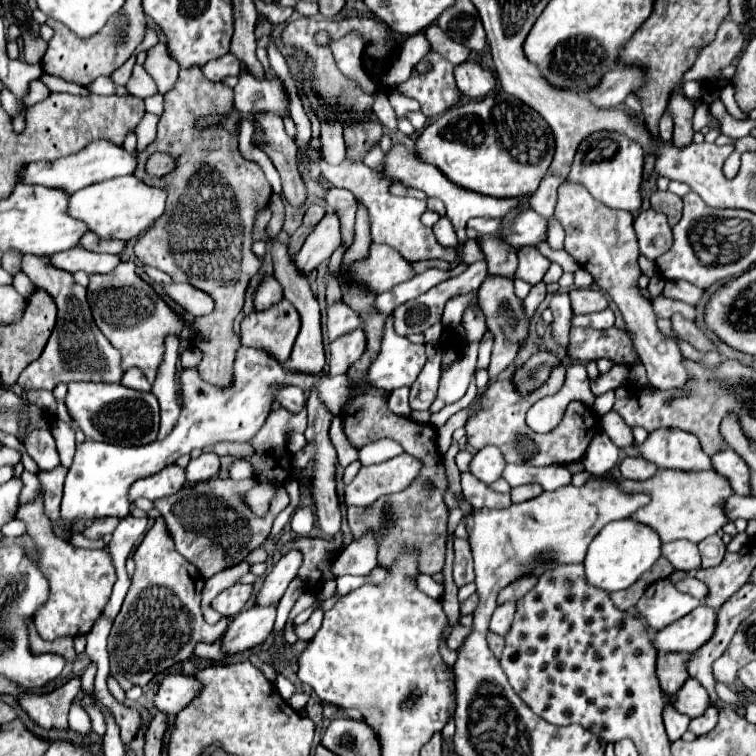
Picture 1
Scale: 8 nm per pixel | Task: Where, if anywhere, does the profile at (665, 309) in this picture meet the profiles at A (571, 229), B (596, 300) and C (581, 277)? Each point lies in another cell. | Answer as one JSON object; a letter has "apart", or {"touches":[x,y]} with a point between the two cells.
{"A":{"touches":[653,310]},"B":"apart","C":"apart"}

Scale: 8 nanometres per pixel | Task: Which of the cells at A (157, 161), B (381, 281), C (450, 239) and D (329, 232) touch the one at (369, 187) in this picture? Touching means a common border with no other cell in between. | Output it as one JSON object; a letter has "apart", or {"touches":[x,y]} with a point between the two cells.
{"A":"apart","B":{"touches":[394,249]},"C":{"touches":[439,241]},"D":"apart"}

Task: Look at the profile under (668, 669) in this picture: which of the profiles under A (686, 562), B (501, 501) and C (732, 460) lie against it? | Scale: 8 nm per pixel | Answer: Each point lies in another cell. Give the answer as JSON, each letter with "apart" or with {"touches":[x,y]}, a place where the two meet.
{"A":"apart","B":"apart","C":"apart"}

